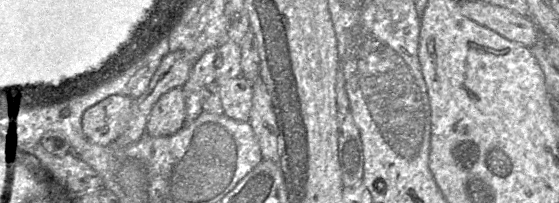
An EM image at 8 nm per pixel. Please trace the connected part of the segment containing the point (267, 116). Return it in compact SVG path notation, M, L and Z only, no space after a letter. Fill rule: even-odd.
M260 76L252 81L253 99L249 123L258 139L264 160L278 162L278 128L271 97Z

